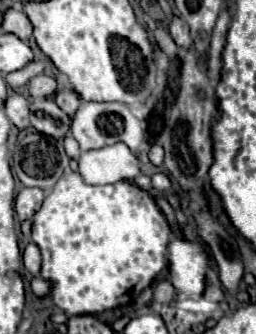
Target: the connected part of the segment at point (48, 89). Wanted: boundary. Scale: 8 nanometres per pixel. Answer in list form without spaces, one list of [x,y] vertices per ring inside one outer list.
[[[36,75],[28,81],[28,91],[32,97],[50,97],[56,93],[56,81],[48,75]]]

